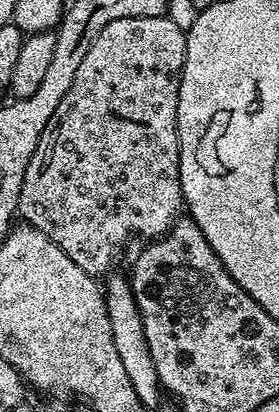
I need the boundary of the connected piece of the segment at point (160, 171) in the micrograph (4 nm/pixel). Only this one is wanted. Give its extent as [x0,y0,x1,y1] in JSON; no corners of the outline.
[18,17,186,277]

